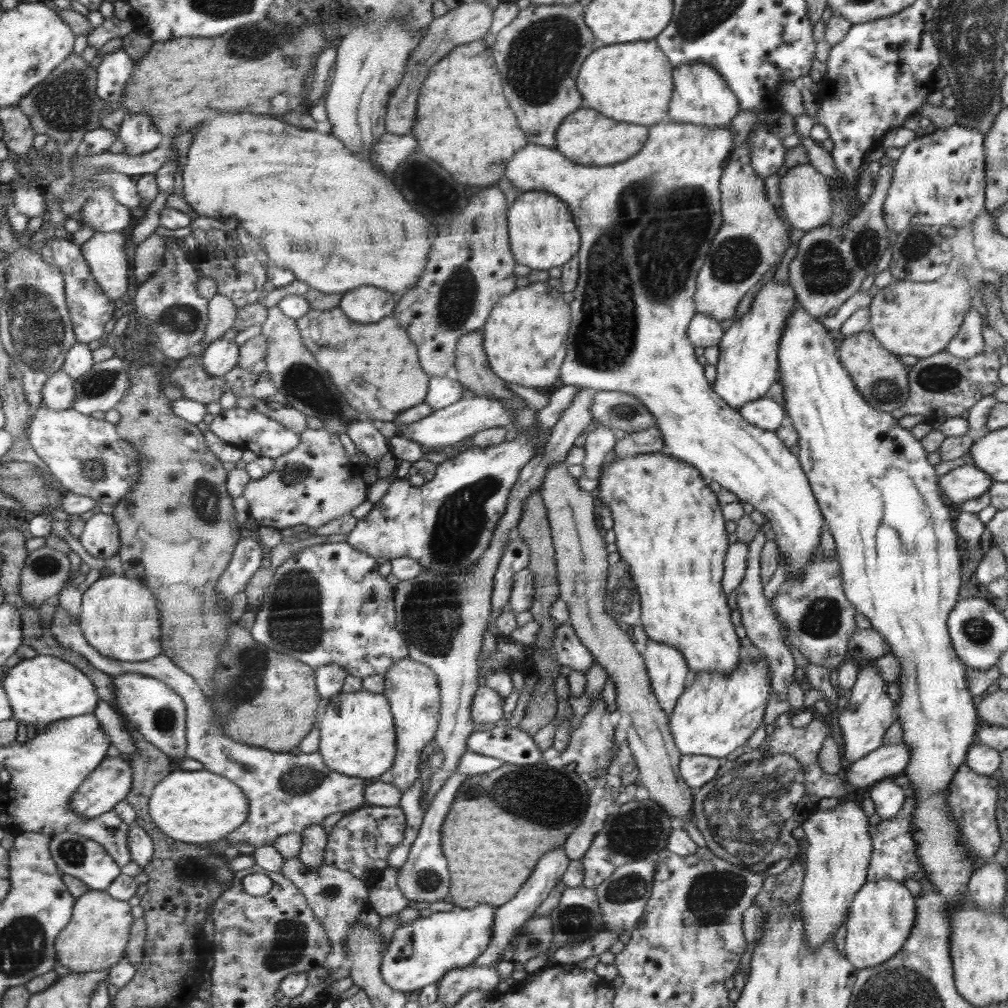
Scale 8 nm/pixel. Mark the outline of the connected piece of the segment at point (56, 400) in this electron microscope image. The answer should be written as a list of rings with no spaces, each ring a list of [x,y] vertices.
[[[60,370],[44,389],[45,405],[53,410],[71,410],[77,401],[77,380]]]

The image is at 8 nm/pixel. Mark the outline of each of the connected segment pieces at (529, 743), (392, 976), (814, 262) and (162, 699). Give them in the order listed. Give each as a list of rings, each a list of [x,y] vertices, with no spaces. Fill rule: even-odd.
[[[496,726],[488,731],[473,732],[469,736],[468,750],[484,754],[486,758],[500,758],[504,763],[516,765],[533,765],[542,760],[542,750],[534,743],[532,735],[526,731],[520,730],[518,727]]]
[[[488,903],[471,909],[455,905],[452,910],[420,916],[413,923],[396,929],[380,967],[384,982],[394,990],[408,994],[437,983],[452,969],[472,965],[489,949],[496,928],[496,912],[497,908]]]
[[[881,166],[879,172],[875,175],[873,191],[857,215],[854,215],[850,221],[844,223],[842,227],[830,227],[824,225],[811,231],[805,231],[804,236],[798,241],[798,251],[796,256],[789,264],[790,285],[797,294],[797,304],[806,309],[811,315],[826,316],[830,310],[838,308],[844,304],[852,294],[858,292],[858,286],[868,278],[876,275],[878,262],[886,250],[886,226],[884,226],[883,204],[887,197],[888,189],[892,182],[892,166]]]
[[[132,672],[116,674],[118,705],[152,744],[158,746],[173,758],[187,758],[189,749],[189,706],[185,698],[169,683],[153,675]]]

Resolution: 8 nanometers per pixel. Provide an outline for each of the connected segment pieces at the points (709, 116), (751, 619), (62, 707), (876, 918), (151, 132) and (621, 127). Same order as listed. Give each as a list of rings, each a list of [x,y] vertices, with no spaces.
[[[694,62],[689,65],[673,67],[673,82],[675,84],[670,108],[666,117],[669,122],[685,123],[693,126],[724,127],[731,124],[730,120],[738,114],[737,95],[729,87],[725,76],[714,66],[704,62]]]
[[[762,528],[761,532],[758,532],[757,536],[754,537],[754,540],[748,544],[745,576],[742,578],[740,586],[735,590],[733,601],[735,606],[740,610],[740,614],[742,615],[741,624],[745,627],[746,634],[750,638],[751,643],[760,649],[761,652],[764,652],[766,659],[773,663],[771,678],[773,679],[773,687],[778,699],[786,700],[788,685],[792,683],[797,665],[794,662],[792,652],[784,645],[784,641],[782,641],[781,625],[769,608],[769,601],[763,593],[764,585],[760,581],[762,580],[762,577],[760,577],[761,550],[767,541],[764,536],[764,530],[765,528]]]
[[[38,655],[9,669],[3,687],[9,694],[14,719],[34,724],[40,733],[55,722],[95,713],[103,701],[90,675],[74,663],[52,655]]]
[[[896,880],[867,881],[856,894],[846,919],[846,959],[859,970],[891,960],[907,944],[914,920],[916,899],[903,883]]]
[[[148,112],[127,113],[119,134],[123,143],[126,144],[126,152],[132,157],[156,150],[167,141]]]
[[[582,108],[578,114],[570,114],[570,122],[558,130],[558,146],[566,158],[574,158],[574,162],[592,164],[592,166],[616,165],[617,162],[632,158],[648,138],[648,126],[632,126],[626,122],[616,122],[598,114],[598,110]]]

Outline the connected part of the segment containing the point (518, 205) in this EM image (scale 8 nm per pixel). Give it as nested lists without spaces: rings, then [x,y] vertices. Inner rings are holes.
[[[523,192],[510,207],[510,246],[513,246],[518,264],[524,264],[531,269],[549,270],[572,260],[580,246],[579,230],[569,203],[549,192]]]

